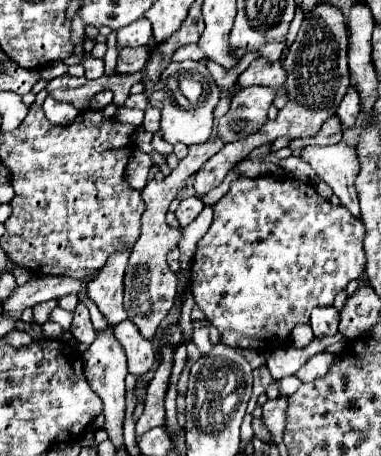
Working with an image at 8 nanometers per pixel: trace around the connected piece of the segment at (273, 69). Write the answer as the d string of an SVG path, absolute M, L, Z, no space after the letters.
M255 59L237 79L239 87L249 87L249 85L263 85L275 89L275 99L273 105L285 105L287 93L283 89L285 83L285 69L281 61L273 61L265 65L261 59Z

